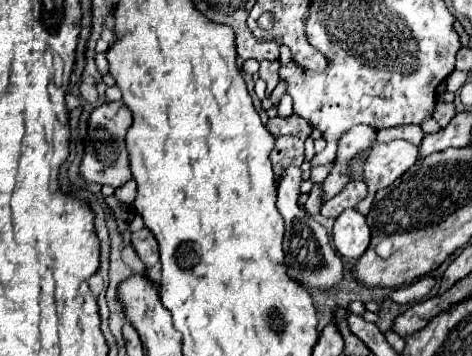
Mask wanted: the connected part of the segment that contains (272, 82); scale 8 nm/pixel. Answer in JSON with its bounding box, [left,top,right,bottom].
[259,60,279,94]

